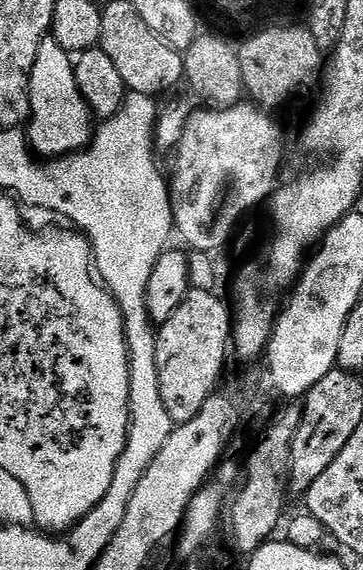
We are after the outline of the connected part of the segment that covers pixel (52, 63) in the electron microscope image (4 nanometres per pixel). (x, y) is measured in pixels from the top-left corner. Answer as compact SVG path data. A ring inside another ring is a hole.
M48 36L43 39L41 48L37 48L37 60L33 60L33 72L29 84L29 96L31 97L31 117L25 123L25 138L30 149L43 160L62 158L65 154L74 154L91 143L93 137L93 115L87 102L81 96L81 88L77 88L77 76L72 55L61 48L54 38Z

